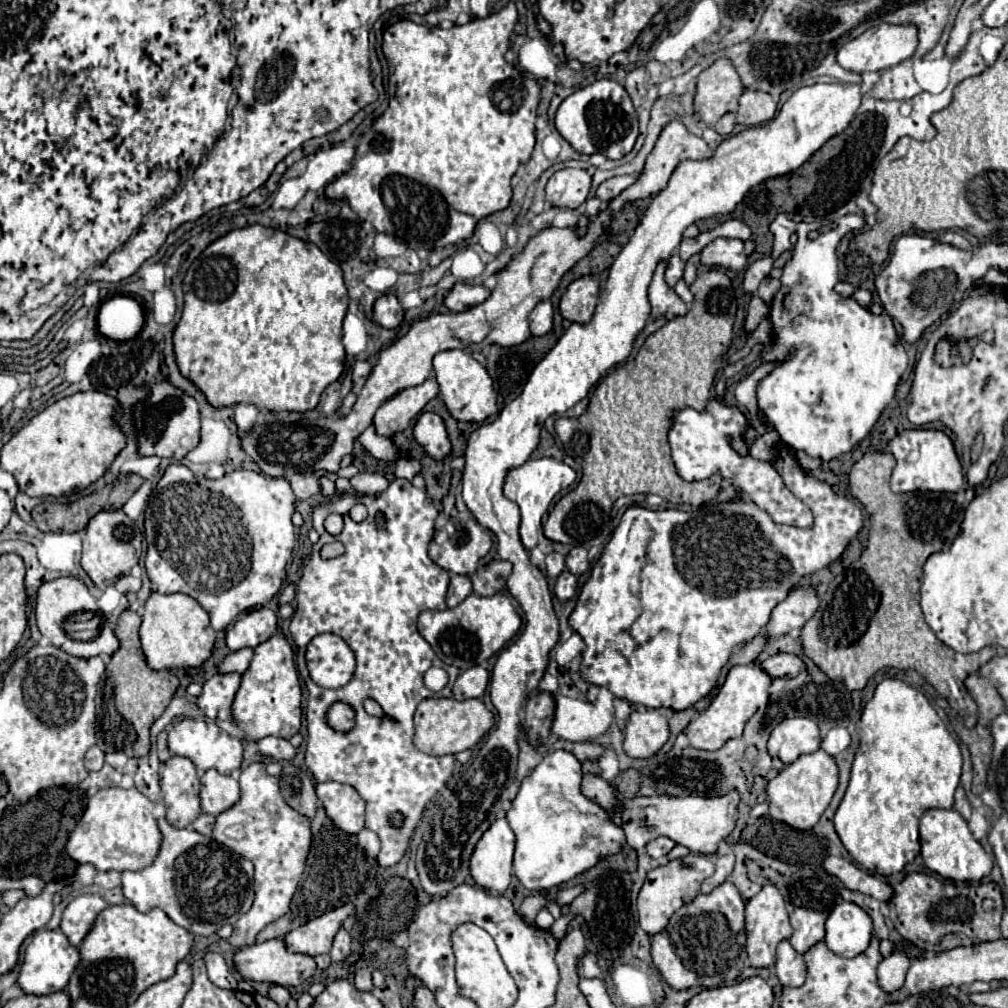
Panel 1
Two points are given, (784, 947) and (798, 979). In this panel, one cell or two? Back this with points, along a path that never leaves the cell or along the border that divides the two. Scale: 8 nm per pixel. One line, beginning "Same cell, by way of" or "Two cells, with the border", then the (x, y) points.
Same cell, by way of (788, 968)

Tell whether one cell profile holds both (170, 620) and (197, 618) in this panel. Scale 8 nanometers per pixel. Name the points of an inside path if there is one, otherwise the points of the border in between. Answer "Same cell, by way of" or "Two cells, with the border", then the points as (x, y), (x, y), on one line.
Same cell, by way of (184, 619)

